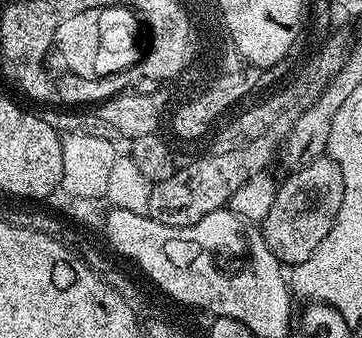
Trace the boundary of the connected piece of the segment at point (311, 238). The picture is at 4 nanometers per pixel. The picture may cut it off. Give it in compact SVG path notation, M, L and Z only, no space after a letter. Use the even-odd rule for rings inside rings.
M322 156L309 166L289 172L279 182L270 215L262 222L262 232L270 251L285 266L291 267L310 259L322 239L334 227L334 215L342 207L342 167L330 156Z

